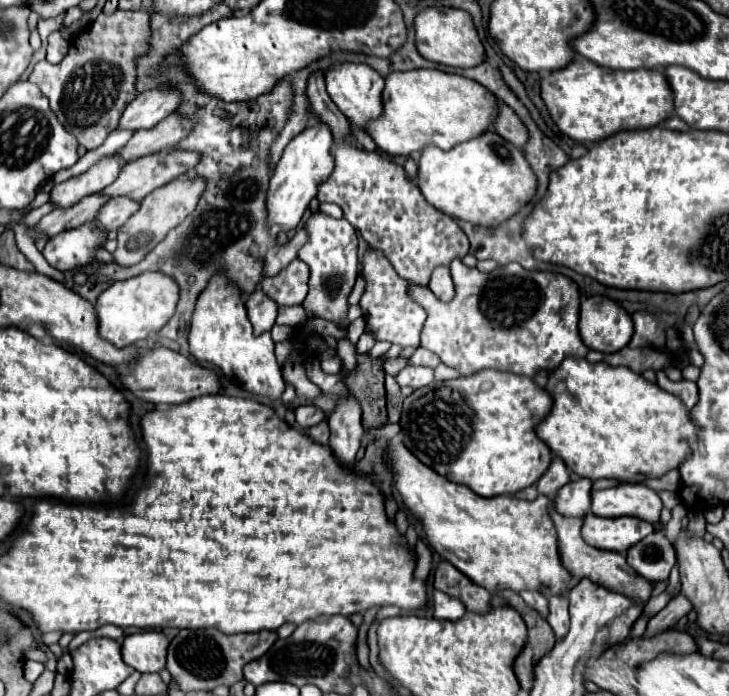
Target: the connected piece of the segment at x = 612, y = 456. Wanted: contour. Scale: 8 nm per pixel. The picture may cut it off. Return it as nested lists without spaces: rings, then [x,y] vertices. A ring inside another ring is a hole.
[[[569,356],[559,370],[563,370],[561,378],[567,380],[567,388],[563,394],[553,394],[553,406],[535,426],[535,432],[569,470],[591,480],[617,478],[621,482],[641,482],[645,478],[661,478],[665,472],[679,468],[689,452],[687,442],[689,438],[693,440],[697,428],[677,396],[647,382],[641,374],[625,366],[613,368],[607,362],[589,364],[585,358]]]

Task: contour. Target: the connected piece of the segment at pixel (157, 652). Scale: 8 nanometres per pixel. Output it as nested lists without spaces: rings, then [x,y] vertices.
[[[137,632],[123,642],[123,660],[139,672],[161,672],[165,668],[169,640],[163,632]]]

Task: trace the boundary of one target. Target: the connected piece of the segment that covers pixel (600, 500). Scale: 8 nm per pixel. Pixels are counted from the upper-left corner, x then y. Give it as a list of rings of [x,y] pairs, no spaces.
[[[619,484],[607,490],[591,492],[591,512],[603,518],[637,516],[647,522],[657,522],[663,504],[655,490],[645,484]]]

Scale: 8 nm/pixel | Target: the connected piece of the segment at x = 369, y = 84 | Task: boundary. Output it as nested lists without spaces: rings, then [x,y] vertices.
[[[337,62],[325,72],[325,84],[331,100],[337,104],[337,108],[353,120],[357,126],[363,128],[363,122],[369,118],[377,118],[381,114],[381,90],[383,90],[383,76],[377,74],[369,64],[365,62]]]

